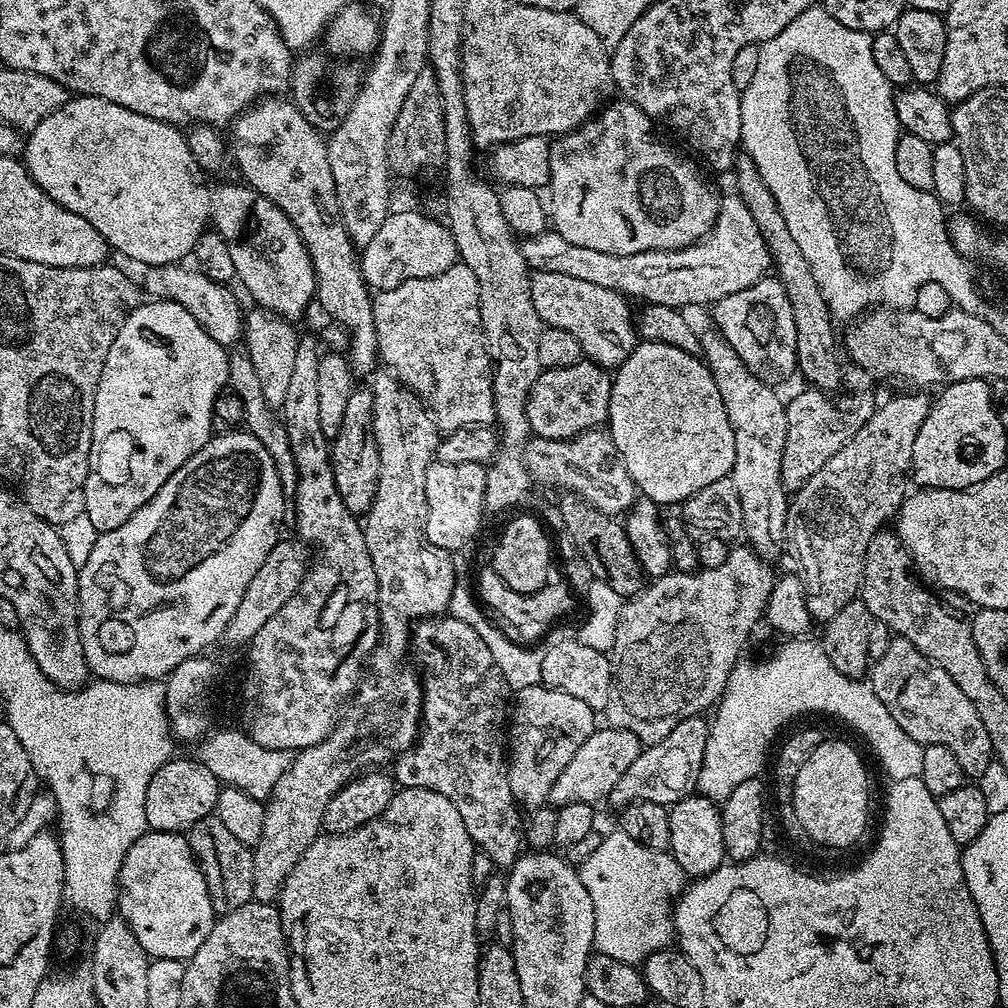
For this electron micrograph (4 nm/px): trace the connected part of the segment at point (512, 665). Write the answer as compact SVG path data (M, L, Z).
M456 554L453 555L452 558L456 581L454 582L454 592L450 594L448 612L454 618L458 618L458 622L466 622L466 626L474 629L478 634L478 638L482 638L482 642L486 642L486 646L490 646L490 654L494 654L494 662L498 662L498 670L502 670L502 678L508 684L509 689L519 690L522 688L537 687L542 681L543 651L537 650L537 652L535 652L532 648L523 648L522 645L515 644L502 629L495 628L495 626L488 621L489 613L478 603L478 596L473 588L473 573L472 576L468 573L468 564L462 557L463 555Z

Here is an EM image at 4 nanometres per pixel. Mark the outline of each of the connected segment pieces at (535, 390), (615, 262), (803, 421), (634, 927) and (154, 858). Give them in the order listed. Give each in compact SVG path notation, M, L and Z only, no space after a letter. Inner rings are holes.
M582 358L574 366L543 369L538 382L530 386L530 394L526 398L526 418L530 422L532 436L569 440L591 428L607 425L611 393L609 369L600 368L587 358Z
M739 194L719 197L720 205L714 226L698 242L685 248L674 250L646 250L642 254L605 254L603 250L589 250L587 246L574 246L574 242L566 242L562 234L554 230L539 232L536 236L525 236L519 241L522 258L532 272L549 272L550 274L566 274L570 278L583 278L594 286L606 286L606 290L621 292L633 301L640 300L644 304L657 304L688 310L691 304L717 304L730 294L738 294L738 290L746 290L746 286L754 286L754 282L763 280L772 268L772 255L758 222L742 202Z
M805 387L805 392L800 392L786 404L786 450L782 450L782 486L784 491L795 494L802 485L810 482L838 450L874 414L878 407L875 400L868 392L856 392L853 396L844 396L841 400L832 401L833 397L827 392L821 392L819 388Z
M619 838L607 841L606 854L594 855L579 865L582 886L594 902L594 945L595 951L602 956L620 960L623 964L643 965L645 958L663 948L669 947L674 940L674 905L686 887L686 877L682 866L671 854L645 854L646 849L638 842Z
M149 830L142 838L138 838L138 842L134 842L134 846L130 846L130 850L126 850L120 871L118 912L134 930L134 938L142 942L142 950L157 960L174 958L187 962L198 946L206 942L206 934L210 934L218 917L206 890L206 878L202 878L202 870L188 845L187 835Z

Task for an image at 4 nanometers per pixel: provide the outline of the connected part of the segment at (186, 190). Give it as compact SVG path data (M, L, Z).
M76 94L65 102L64 107L54 110L54 114L42 118L42 122L38 122L38 126L34 126L31 132L27 133L22 159L25 166L28 167L28 173L34 178L34 182L38 182L38 186L42 186L42 190L46 190L46 194L50 194L50 198L54 198L54 202L58 202L58 206L86 218L86 222L90 222L90 226L94 226L94 230L98 230L98 234L102 234L102 238L106 238L108 247L113 253L121 252L126 259L137 260L138 263L144 264L143 266L181 263L185 258L193 255L196 243L209 227L208 219L212 219L211 227L219 232L222 239L232 248L234 266L236 267L235 279L248 287L249 294L256 299L255 303L259 307L285 318L297 318L296 316L302 315L307 310L308 303L313 303L316 294L314 266L310 262L310 254L306 250L298 230L294 230L294 222L290 222L290 218L286 218L286 214L282 214L282 210L278 210L278 206L274 206L274 202L270 202L270 198L258 194L243 182L204 184L206 173L199 168L197 162L194 162L194 157L190 154L188 137L177 125L167 124L154 118L146 118L146 114L126 110L126 106L118 106L106 98Z

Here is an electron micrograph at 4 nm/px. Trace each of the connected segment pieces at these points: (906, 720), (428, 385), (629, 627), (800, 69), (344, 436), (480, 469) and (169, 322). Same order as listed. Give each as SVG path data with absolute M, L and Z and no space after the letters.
M890 640L886 654L871 665L870 683L882 706L894 714L894 722L898 722L914 742L948 747L957 756L965 777L979 778L994 761L990 734L986 734L974 702L958 690L954 678L950 678L942 666L930 662L909 640Z
M457 262L450 266L450 270L430 278L393 283L375 293L372 313L383 367L418 397L421 404L432 413L432 420L441 433L488 426L495 421L493 362L484 345L484 332L480 329L478 278L474 278L474 270L470 270L470 266Z
M733 547L722 566L700 568L694 572L673 570L655 577L621 607L610 653L610 698L602 709L603 715L608 715L607 723L611 727L630 730L641 745L656 744L666 738L678 722L707 713L707 708L709 711L723 696L730 674L741 659L744 643L751 638L756 623L761 623L774 583L774 575L768 569L771 568L769 561L762 559L751 547L743 547Z
M817 6L794 18L794 22L790 22L790 26L782 30L782 34L774 34L774 38L770 38L759 47L758 70L755 71L749 88L742 92L740 98L742 148L754 162L758 174L762 174L762 182L766 182L766 186L774 194L774 202L778 202L778 210L782 210L782 218L786 218L786 226L789 227L794 242L801 247L806 262L809 262L814 282L818 282L818 290L822 290L822 298L827 302L828 310L833 317L837 321L844 320L847 316L856 318L877 306L908 310L915 305L918 290L926 282L960 280L969 261L952 245L948 233L948 220L946 215L944 216L945 205L940 203L935 192L914 190L914 186L909 186L898 174L898 166L894 162L894 150L902 129L896 113L894 86L886 82L882 70L878 70L878 62L874 62L872 36L867 32L850 30L842 26L842 22L834 19L824 7Z
M353 387L350 399L346 402L346 411L342 418L342 426L338 434L330 442L332 473L338 486L338 494L342 494L342 502L346 502L346 510L354 514L367 514L372 508L374 494L378 494L378 446L374 438L374 398L371 387Z
M433 459L426 470L426 536L434 546L453 554L459 553L480 532L480 523L486 517L484 499L486 498L486 474L484 464L474 462L451 463Z
M172 300L141 302L122 322L110 354L102 366L98 394L94 398L94 422L90 466L84 483L84 513L94 522L97 533L109 532L139 508L146 506L162 482L174 474L190 457L212 439L212 411L214 398L225 391L228 383L229 353L182 306Z

